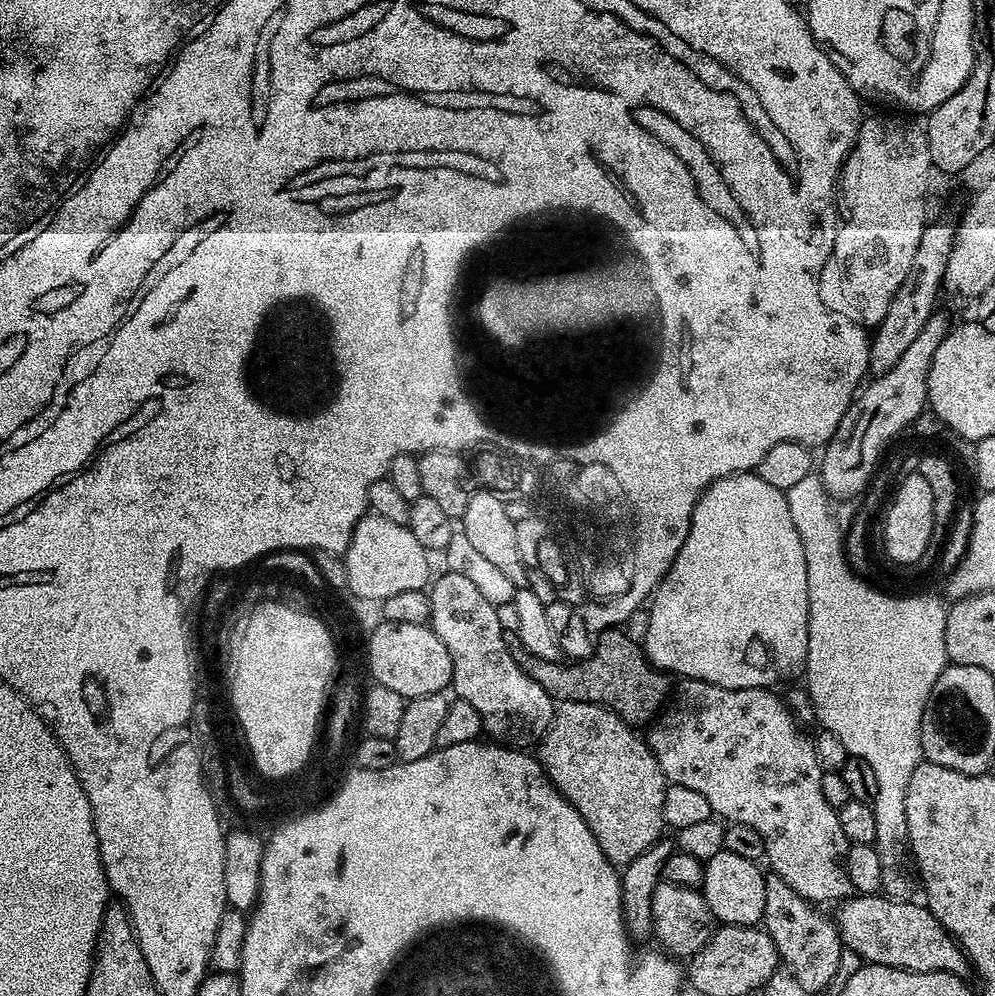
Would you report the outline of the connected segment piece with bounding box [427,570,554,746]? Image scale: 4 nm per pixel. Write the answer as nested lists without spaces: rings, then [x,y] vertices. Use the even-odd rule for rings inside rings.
[[[444,570],[444,573],[435,580],[436,577],[427,589],[430,598],[430,627],[438,642],[442,642],[442,646],[446,646],[450,654],[451,691],[456,691],[455,695],[459,699],[470,702],[470,706],[478,710],[478,714],[484,720],[483,731],[489,732],[492,735],[489,737],[493,741],[505,746],[528,746],[524,744],[530,743],[532,739],[533,743],[543,736],[544,731],[550,726],[554,711],[552,697],[546,694],[546,690],[542,690],[542,686],[538,686],[538,682],[534,682],[534,678],[530,678],[520,669],[518,662],[514,662],[504,641],[506,633],[498,622],[496,605],[486,602],[486,597],[474,587],[474,582],[451,570]]]

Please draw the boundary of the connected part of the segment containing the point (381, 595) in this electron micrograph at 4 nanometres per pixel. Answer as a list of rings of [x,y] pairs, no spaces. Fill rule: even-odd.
[[[365,514],[350,538],[348,551],[342,556],[348,579],[347,591],[352,596],[383,601],[390,598],[390,594],[424,588],[430,580],[428,559],[429,553],[420,545],[418,538],[414,538],[407,524]]]

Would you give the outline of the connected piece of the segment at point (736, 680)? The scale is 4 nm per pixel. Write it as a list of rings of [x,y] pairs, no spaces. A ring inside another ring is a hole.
[[[737,474],[723,476],[715,480],[700,495],[694,506],[694,514],[690,522],[690,534],[686,534],[686,542],[682,550],[678,550],[678,558],[664,575],[656,591],[650,597],[650,627],[646,630],[646,638],[642,645],[648,661],[676,678],[701,680],[723,688],[767,688],[779,680],[788,680],[796,671],[804,668],[808,657],[808,587],[806,586],[806,554],[802,550],[802,538],[798,538],[798,530],[794,530],[794,518],[790,518],[790,506],[785,493],[779,492],[774,486],[762,482],[755,474]]]

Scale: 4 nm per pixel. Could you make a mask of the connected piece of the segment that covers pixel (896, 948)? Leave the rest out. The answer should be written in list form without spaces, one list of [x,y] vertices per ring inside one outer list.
[[[883,894],[849,896],[834,913],[836,928],[840,931],[845,949],[869,964],[911,972],[948,972],[952,976],[967,977],[967,972],[970,972],[968,955],[960,949],[958,941],[923,903],[912,903],[911,899],[894,900]]]

